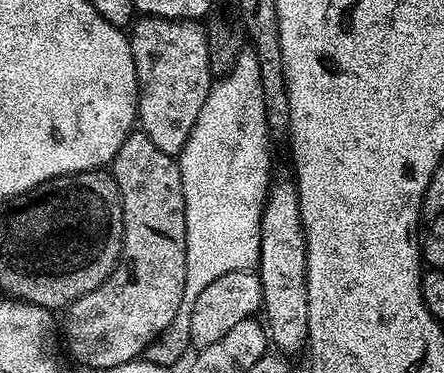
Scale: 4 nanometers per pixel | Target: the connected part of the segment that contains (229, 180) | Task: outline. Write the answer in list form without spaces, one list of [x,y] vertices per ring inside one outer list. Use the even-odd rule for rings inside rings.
[[[252,52],[240,54],[228,74],[212,81],[209,96],[205,96],[205,104],[201,104],[201,112],[197,112],[197,124],[193,124],[193,132],[189,132],[189,140],[185,140],[185,148],[177,155],[179,171],[181,172],[181,188],[185,192],[185,292],[181,296],[179,318],[187,319],[193,312],[193,304],[217,276],[225,276],[225,272],[254,271],[259,264],[259,237],[261,236],[261,216],[263,206],[267,202],[267,192],[273,181],[271,175],[271,158],[267,155],[267,138],[269,129],[266,124],[265,96],[262,95],[260,69],[257,56]]]

